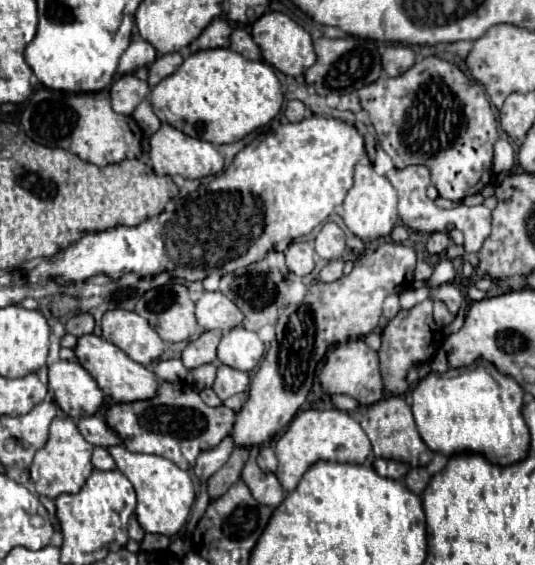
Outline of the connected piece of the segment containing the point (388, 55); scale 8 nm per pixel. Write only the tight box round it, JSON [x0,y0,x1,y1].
[382,46,414,76]

